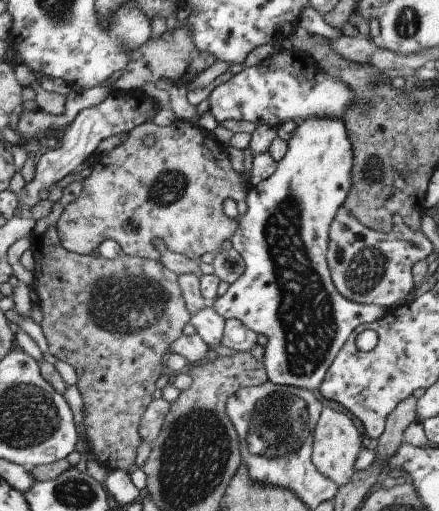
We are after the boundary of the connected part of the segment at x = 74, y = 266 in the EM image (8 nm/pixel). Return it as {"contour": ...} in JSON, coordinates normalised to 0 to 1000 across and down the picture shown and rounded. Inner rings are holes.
{"contour":[[[182,352],[144,366],[141,384],[125,393],[114,415],[77,436],[66,487],[77,501],[68,568],[84,571],[96,611],[91,640],[107,671],[107,687],[130,705],[155,710],[175,738],[173,761],[189,791],[196,883],[244,922],[294,928],[305,912],[310,879],[321,865],[314,830],[333,795],[346,783],[355,742],[374,730],[374,706],[387,671],[401,667],[415,642],[431,632],[435,614],[403,554],[403,538],[378,526],[364,511],[319,505],[273,493],[255,507],[214,497],[182,499],[141,483],[130,456],[130,432],[141,411],[187,374]]]}

